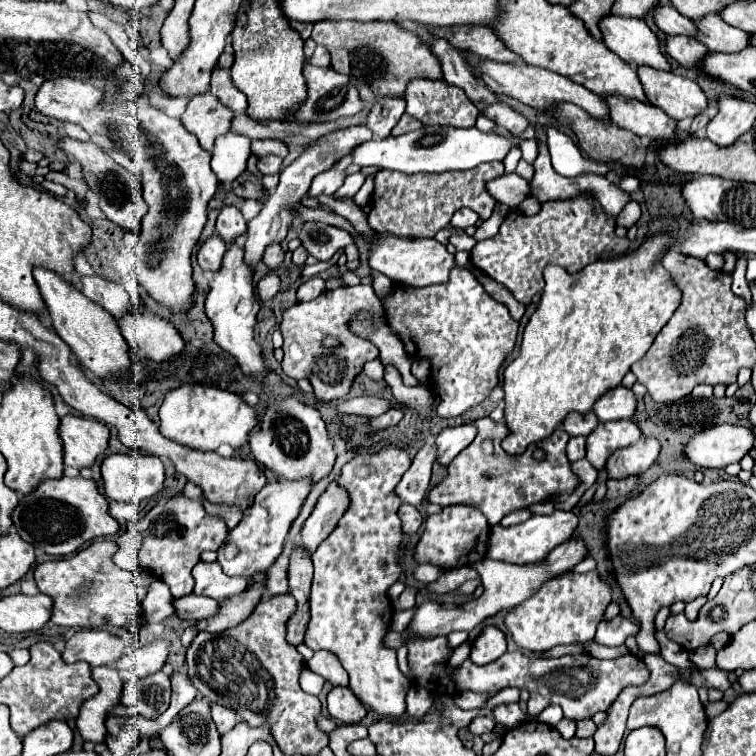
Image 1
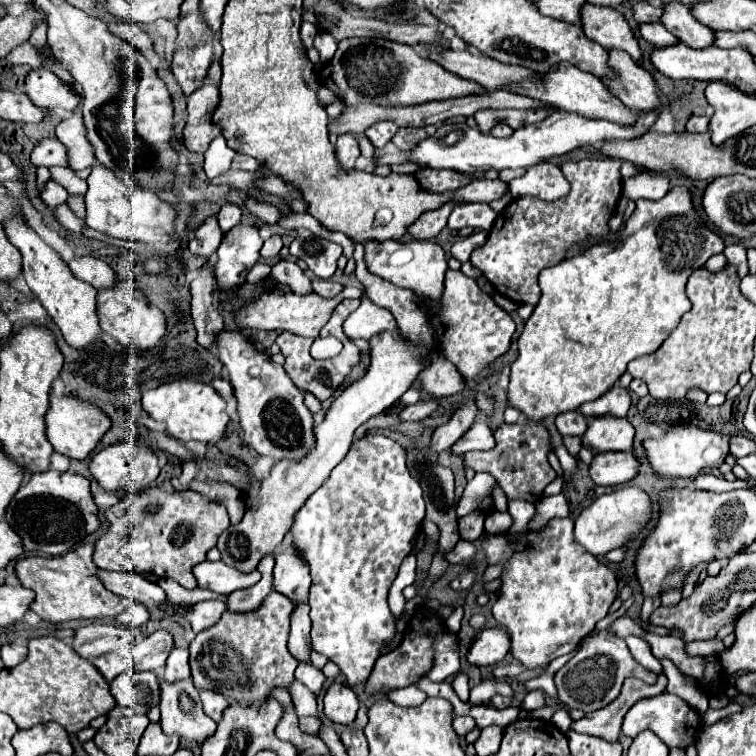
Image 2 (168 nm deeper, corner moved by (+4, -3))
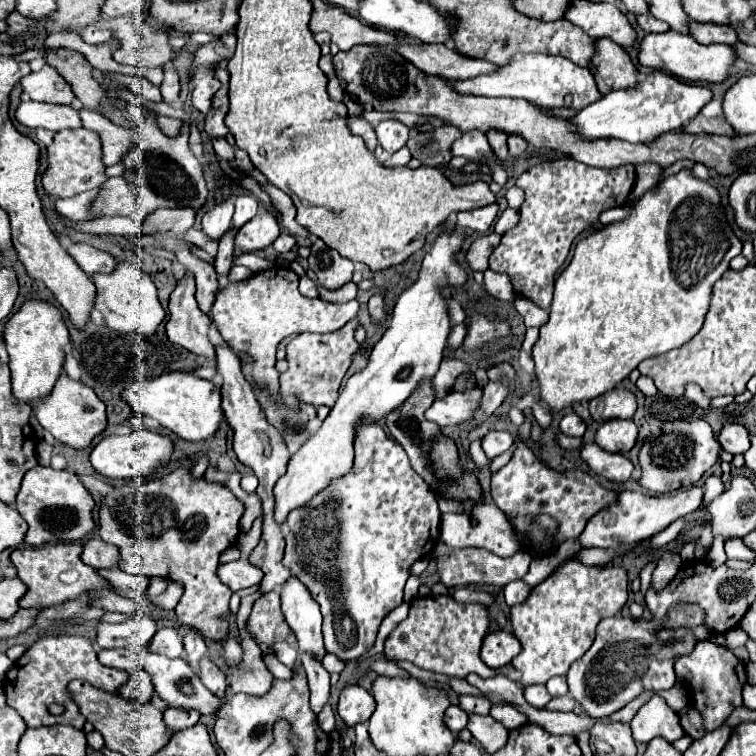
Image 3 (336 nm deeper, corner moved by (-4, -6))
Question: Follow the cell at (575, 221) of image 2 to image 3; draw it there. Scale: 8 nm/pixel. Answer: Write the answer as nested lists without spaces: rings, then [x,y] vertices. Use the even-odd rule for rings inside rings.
[[[555,158],[555,160],[545,160],[539,164],[533,164],[517,178],[517,186],[521,186],[525,190],[525,202],[521,204],[519,224],[503,234],[501,244],[489,256],[489,268],[493,272],[503,272],[511,278],[515,296],[529,298],[539,308],[547,310],[551,304],[551,298],[553,298],[555,274],[561,268],[561,264],[565,262],[575,236],[579,236],[581,232],[585,232],[587,228],[597,224],[601,212],[615,208],[615,206],[625,206],[633,184],[635,184],[635,166],[631,166],[631,164],[611,168],[611,170],[591,168],[591,166],[571,160],[571,158]]]

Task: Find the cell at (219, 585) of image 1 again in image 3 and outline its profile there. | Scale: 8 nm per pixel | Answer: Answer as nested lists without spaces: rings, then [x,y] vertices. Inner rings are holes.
[[[247,560],[219,564],[217,576],[233,592],[249,588],[249,586],[257,586],[263,580],[263,572],[259,568],[255,568],[255,566],[251,566]]]

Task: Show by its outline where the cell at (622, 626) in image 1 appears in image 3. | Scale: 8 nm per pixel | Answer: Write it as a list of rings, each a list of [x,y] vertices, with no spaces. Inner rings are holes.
[[[705,640],[705,642],[699,642],[693,648],[691,654],[677,656],[673,666],[675,666],[677,676],[683,678],[687,686],[693,686],[693,688],[689,688],[689,696],[691,696],[689,704],[695,706],[701,712],[701,716],[705,720],[705,728],[709,732],[719,728],[723,724],[723,720],[731,714],[731,710],[743,704],[741,688],[747,682],[745,664],[741,660],[737,660],[737,656],[733,652],[729,652],[727,648],[717,646],[717,644],[709,642],[709,640]],[[727,696],[729,696],[729,710],[721,712],[721,700],[725,700]]]

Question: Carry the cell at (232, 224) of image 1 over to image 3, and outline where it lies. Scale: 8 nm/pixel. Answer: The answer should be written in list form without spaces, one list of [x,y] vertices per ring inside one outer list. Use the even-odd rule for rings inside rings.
[[[237,196],[233,226],[239,230],[245,222],[249,222],[259,212],[259,200],[253,196]]]

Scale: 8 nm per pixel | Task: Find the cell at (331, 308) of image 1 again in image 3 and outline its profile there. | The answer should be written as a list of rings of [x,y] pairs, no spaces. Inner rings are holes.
[[[359,318],[349,320],[343,328],[329,334],[299,334],[287,344],[287,362],[289,370],[279,376],[281,392],[285,396],[295,394],[305,404],[313,406],[333,406],[339,398],[339,388],[345,372],[353,362],[353,354],[359,352],[359,344],[355,342],[355,330],[359,326]]]

